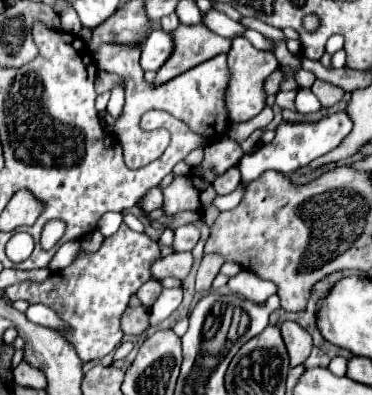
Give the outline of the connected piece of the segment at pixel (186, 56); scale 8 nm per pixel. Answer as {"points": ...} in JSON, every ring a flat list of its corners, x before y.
{"points":[[180,25,172,33,172,37,178,43,178,49,174,49,174,57,170,57,170,61,166,61,166,65,162,65,162,69,158,69,154,85,160,85,160,83,196,67,198,63,204,63,206,59,212,59,214,55,228,53,230,45,232,45,230,39,216,35,206,25,196,25,196,27]]}

